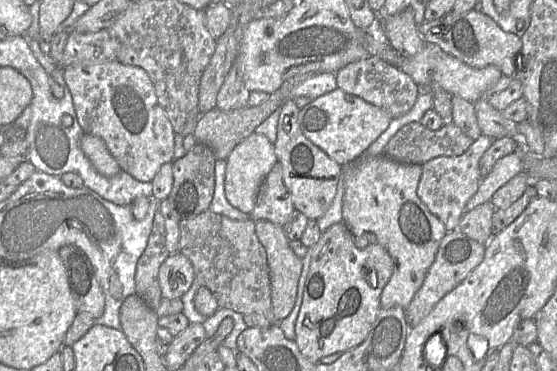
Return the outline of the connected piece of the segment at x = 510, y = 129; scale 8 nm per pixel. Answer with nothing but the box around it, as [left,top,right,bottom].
[475,97,519,140]

